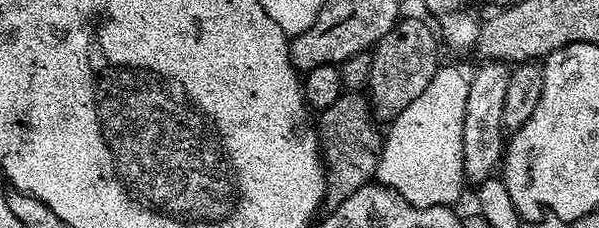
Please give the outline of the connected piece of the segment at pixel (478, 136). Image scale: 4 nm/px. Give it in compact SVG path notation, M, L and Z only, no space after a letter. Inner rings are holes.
M485 61L477 72L472 72L467 93L467 109L463 113L463 169L470 184L480 185L494 178L493 171L502 166L507 146L507 130L503 121L503 103L506 100L510 68L500 61Z

